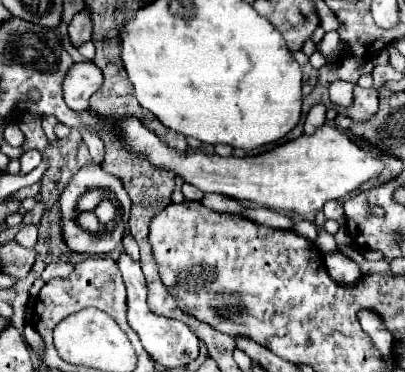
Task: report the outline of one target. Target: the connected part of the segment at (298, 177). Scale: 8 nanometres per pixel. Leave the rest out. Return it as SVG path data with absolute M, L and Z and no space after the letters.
M136 118L122 120L118 130L122 132L120 140L130 146L136 156L146 156L156 166L174 170L180 178L184 178L188 184L194 184L202 192L224 194L238 202L252 202L256 206L280 212L318 212L328 200L344 200L348 194L360 190L366 182L378 178L384 170L384 164L378 156L374 156L368 148L358 146L348 138L346 132L330 124L318 128L314 136L302 134L298 140L246 158L222 158L200 150L176 154Z

